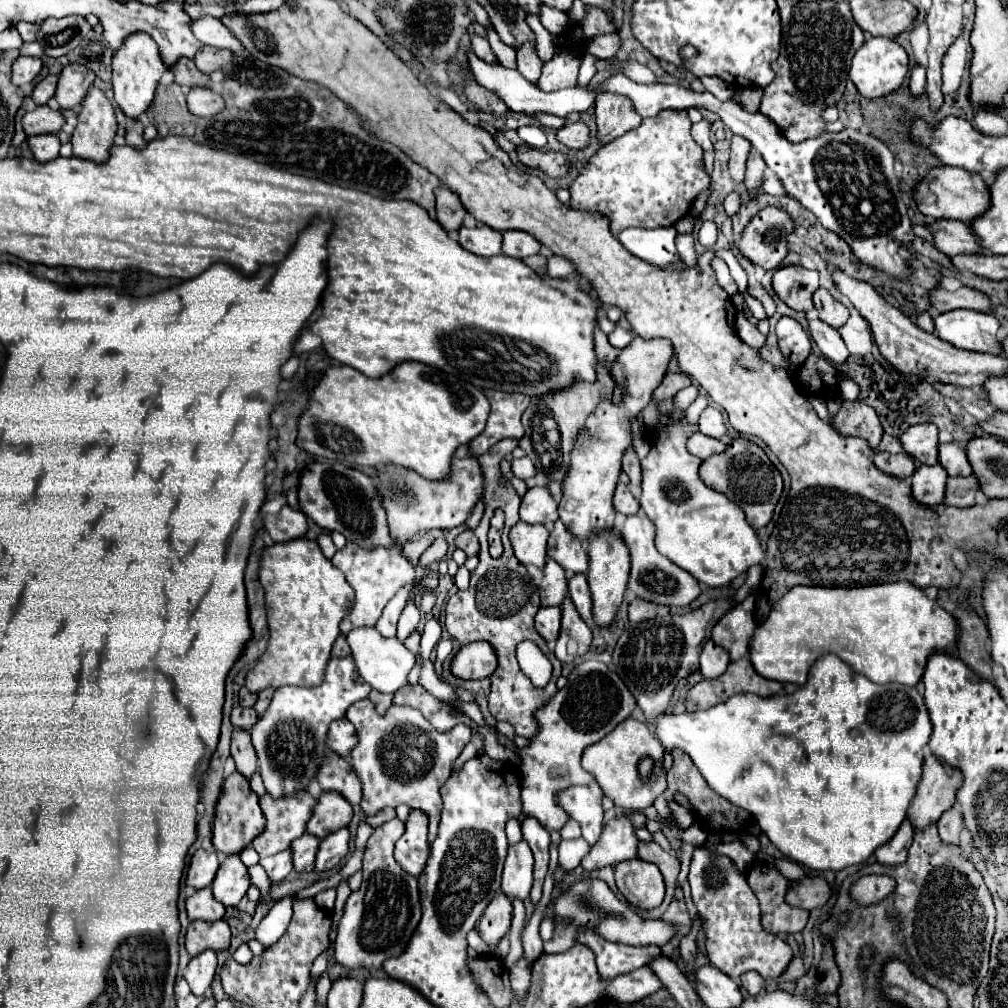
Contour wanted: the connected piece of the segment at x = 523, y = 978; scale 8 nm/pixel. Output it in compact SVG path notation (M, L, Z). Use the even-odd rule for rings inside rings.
M524 956L510 968L510 984L518 996L526 994L526 988L530 986L530 962Z

